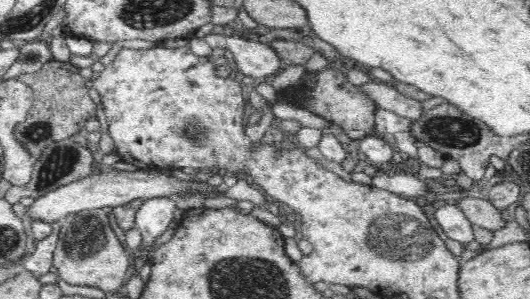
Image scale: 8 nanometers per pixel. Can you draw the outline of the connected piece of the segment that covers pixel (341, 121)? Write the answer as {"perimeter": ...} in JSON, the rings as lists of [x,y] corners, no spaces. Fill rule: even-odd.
{"perimeter":[[[334,65],[326,66],[322,70],[306,69],[303,75],[314,78],[314,86],[290,86],[282,96],[284,100],[288,100],[289,104],[296,106],[298,110],[306,110],[334,122],[343,131],[356,129],[373,133],[374,111],[377,104],[368,93],[362,91],[361,85],[352,84],[344,75],[344,71],[341,72]]]}

